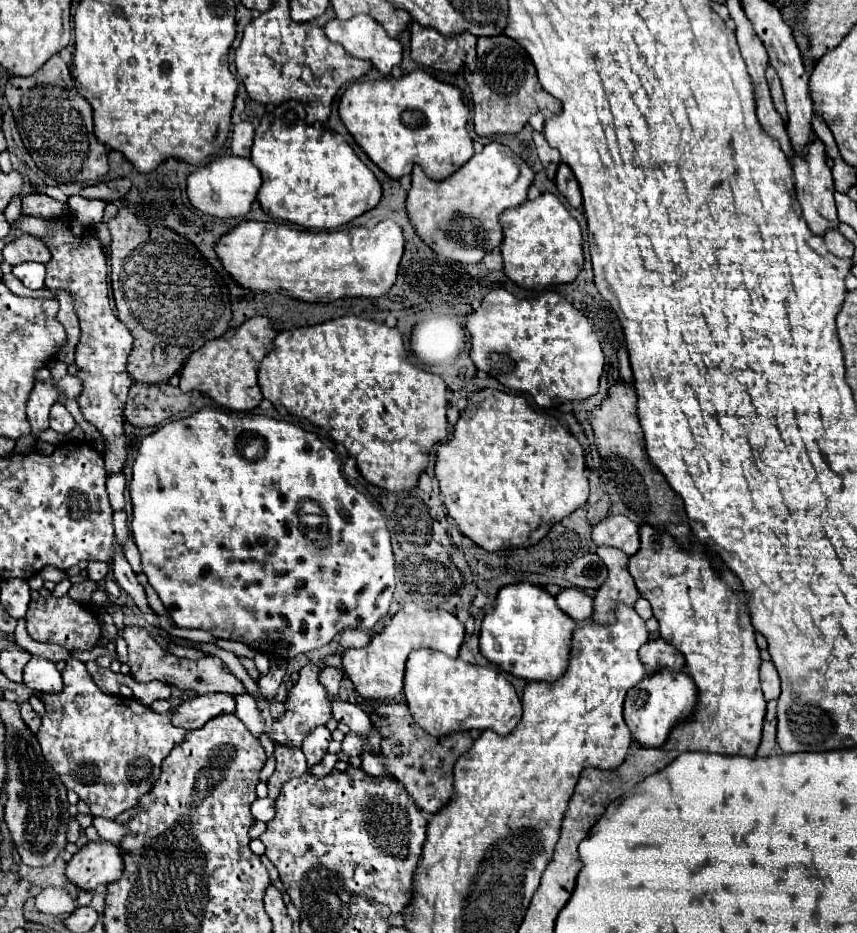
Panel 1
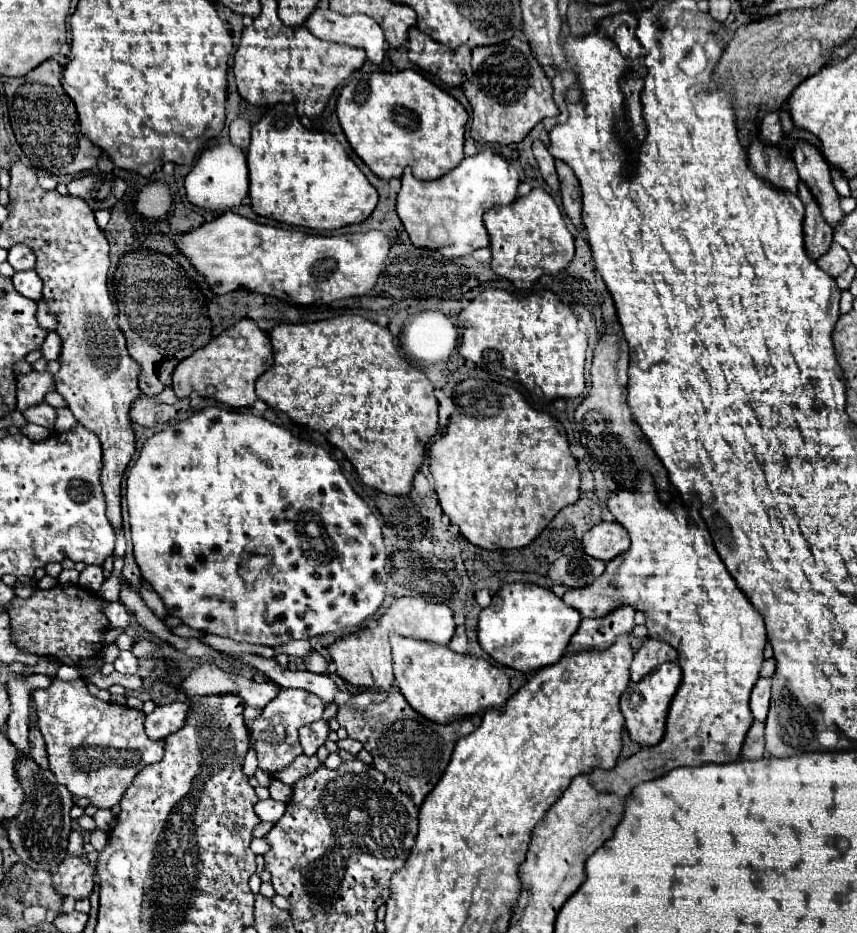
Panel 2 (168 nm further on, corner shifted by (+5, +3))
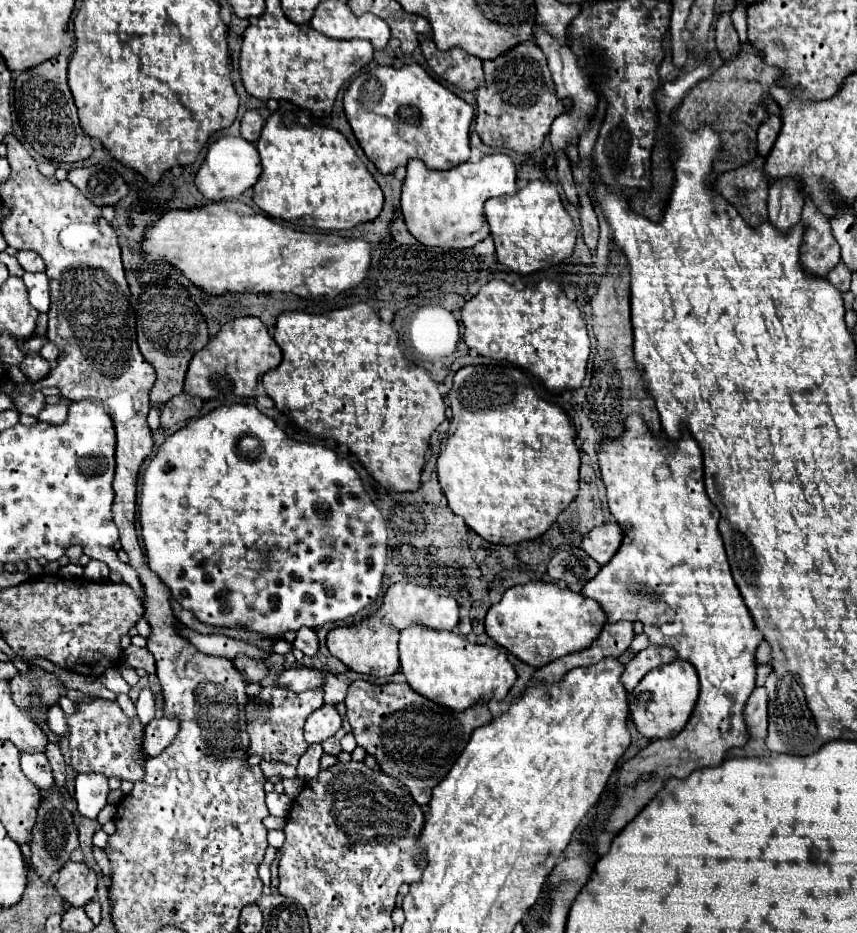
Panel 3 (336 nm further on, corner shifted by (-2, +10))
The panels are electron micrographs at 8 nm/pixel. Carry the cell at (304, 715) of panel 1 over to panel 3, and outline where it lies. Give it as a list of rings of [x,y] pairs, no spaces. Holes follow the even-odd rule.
[[[262,687],[256,697],[248,697],[246,701],[246,721],[250,735],[248,755],[260,755],[264,761],[278,761],[296,767],[300,755],[308,749],[308,743],[302,735],[304,721],[312,711],[316,711],[324,703],[322,695],[324,695],[322,689],[312,689],[296,695],[286,687]]]

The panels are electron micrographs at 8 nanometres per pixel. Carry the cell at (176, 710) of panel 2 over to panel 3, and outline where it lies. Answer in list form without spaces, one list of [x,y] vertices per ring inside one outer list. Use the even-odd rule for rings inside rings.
[[[152,719],[152,723],[144,729],[144,747],[142,753],[146,759],[158,757],[164,747],[168,747],[168,743],[174,739],[174,735],[178,733],[178,721],[176,719]]]

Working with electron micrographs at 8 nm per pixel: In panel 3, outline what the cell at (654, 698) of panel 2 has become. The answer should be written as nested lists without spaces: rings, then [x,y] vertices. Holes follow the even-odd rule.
[[[672,661],[660,669],[652,669],[652,673],[648,673],[648,677],[644,677],[644,681],[640,681],[640,685],[628,695],[632,723],[648,739],[668,739],[680,733],[688,723],[698,701],[698,691],[698,675],[688,661]]]

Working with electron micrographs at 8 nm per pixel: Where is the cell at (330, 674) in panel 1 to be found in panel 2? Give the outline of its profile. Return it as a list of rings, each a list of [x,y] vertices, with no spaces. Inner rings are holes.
[[[311,652],[307,656],[303,656],[303,662],[307,666],[307,670],[317,672],[317,674],[329,674],[329,662],[319,654],[319,652]]]

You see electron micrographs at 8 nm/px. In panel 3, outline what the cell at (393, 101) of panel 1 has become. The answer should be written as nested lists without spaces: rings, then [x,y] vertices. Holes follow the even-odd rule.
[[[404,65],[402,69],[372,67],[362,71],[344,93],[344,113],[360,147],[380,173],[394,173],[396,167],[406,165],[410,159],[422,159],[430,169],[452,169],[470,159],[468,133],[474,109],[434,81],[420,65]]]

